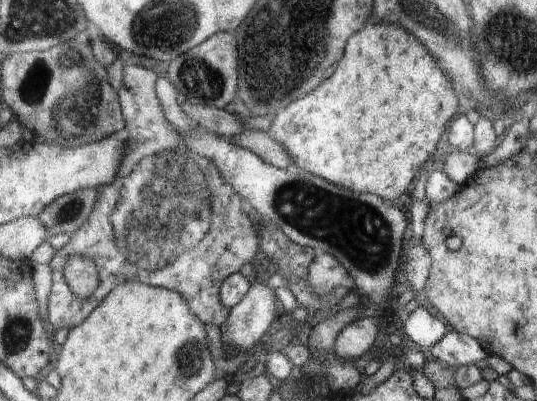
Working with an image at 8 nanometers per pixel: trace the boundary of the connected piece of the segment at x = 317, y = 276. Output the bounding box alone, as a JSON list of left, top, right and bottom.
[308,253,355,296]

